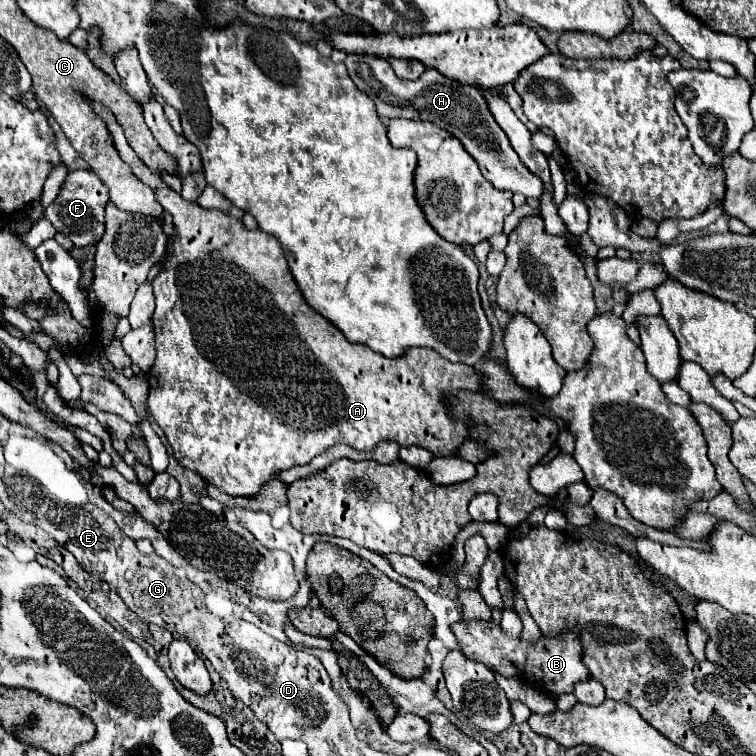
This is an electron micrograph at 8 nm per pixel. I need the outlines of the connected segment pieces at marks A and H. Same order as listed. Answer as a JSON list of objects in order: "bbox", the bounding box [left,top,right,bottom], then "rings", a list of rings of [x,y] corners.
[{"bbox":[90,102,480,496],"rings":[[[92,102],[90,106],[106,122],[108,132],[114,140],[114,148],[118,150],[120,158],[130,166],[132,174],[140,182],[144,182],[146,186],[150,186],[154,190],[158,204],[174,220],[174,234],[168,238],[166,256],[162,262],[164,268],[152,280],[152,288],[154,288],[154,296],[156,296],[156,310],[152,316],[152,326],[154,326],[154,334],[156,334],[156,352],[158,354],[156,354],[154,366],[148,370],[148,382],[150,382],[148,408],[150,408],[150,414],[156,420],[156,424],[166,434],[168,444],[172,446],[174,458],[182,468],[188,468],[188,470],[200,474],[210,484],[218,486],[222,492],[226,492],[230,496],[258,496],[260,488],[264,484],[268,484],[270,480],[274,480],[274,474],[290,470],[292,466],[308,464],[314,456],[326,452],[328,448],[332,448],[336,444],[346,444],[358,452],[372,452],[378,442],[392,440],[392,442],[398,442],[400,446],[412,446],[412,444],[422,446],[436,456],[452,456],[456,452],[460,442],[468,436],[468,426],[464,422],[454,422],[448,418],[444,396],[456,394],[462,388],[464,390],[478,390],[480,388],[478,376],[476,376],[472,366],[466,366],[462,362],[450,362],[450,360],[438,356],[438,352],[434,352],[430,348],[408,348],[398,358],[384,358],[382,354],[370,350],[366,344],[350,342],[330,320],[326,320],[324,316],[320,316],[318,312],[314,312],[306,304],[306,300],[302,298],[302,292],[298,290],[298,286],[290,274],[288,262],[286,262],[284,252],[282,252],[276,238],[270,238],[262,230],[248,230],[248,228],[244,228],[242,220],[234,220],[232,216],[226,216],[220,210],[206,210],[206,208],[198,206],[196,202],[184,200],[178,192],[174,192],[158,174],[154,174],[134,154],[134,150],[130,148],[130,144],[128,144],[122,128],[120,128],[120,124],[116,122],[116,118],[110,112],[106,112],[106,108],[102,108],[100,102]]]},{"bbox":[344,54,546,200],"rings":[[[348,54],[344,64],[354,84],[374,100],[380,118],[384,120],[412,118],[412,120],[432,122],[442,130],[450,132],[452,136],[456,136],[464,144],[466,152],[478,162],[480,172],[496,188],[510,190],[536,200],[540,200],[542,194],[546,192],[542,178],[530,172],[514,152],[508,136],[496,124],[478,88],[460,84],[448,76],[442,76],[436,68],[426,68],[418,80],[404,80],[394,74],[386,58],[370,56],[370,54]]]}]

